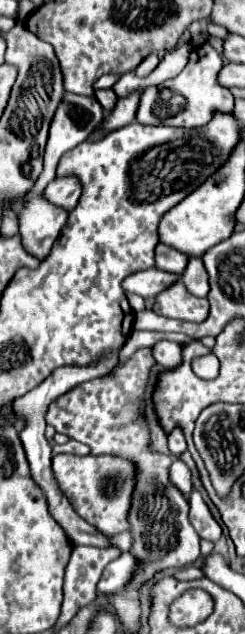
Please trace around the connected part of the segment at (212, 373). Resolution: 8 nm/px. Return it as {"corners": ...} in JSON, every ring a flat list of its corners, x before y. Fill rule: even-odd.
{"corners":[[214,354,195,358,192,362,193,372,200,378,211,380,219,374,220,362]]}

